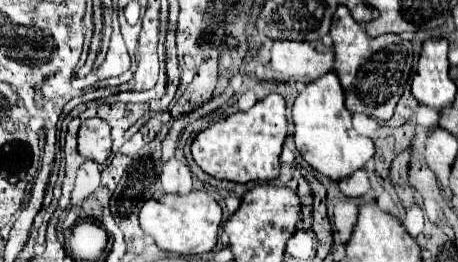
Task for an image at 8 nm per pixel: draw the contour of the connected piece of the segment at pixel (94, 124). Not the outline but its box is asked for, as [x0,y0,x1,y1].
[78,118,112,164]

